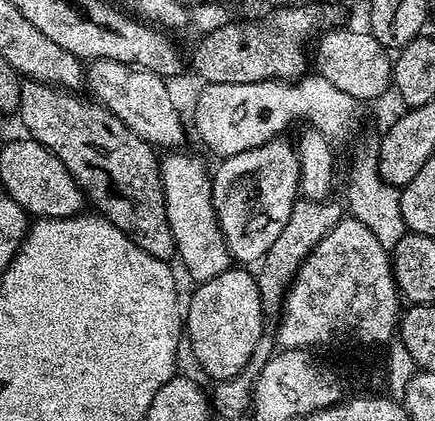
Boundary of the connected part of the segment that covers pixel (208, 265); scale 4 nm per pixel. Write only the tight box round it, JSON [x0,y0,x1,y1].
[159,149,231,284]

